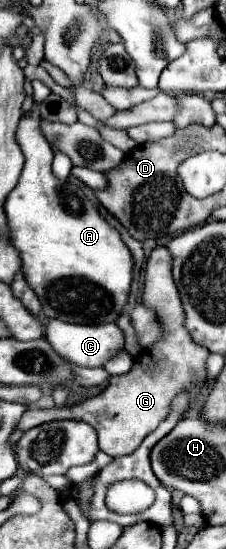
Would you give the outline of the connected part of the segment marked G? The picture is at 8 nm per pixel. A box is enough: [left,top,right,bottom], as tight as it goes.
[17,247,209,457]

